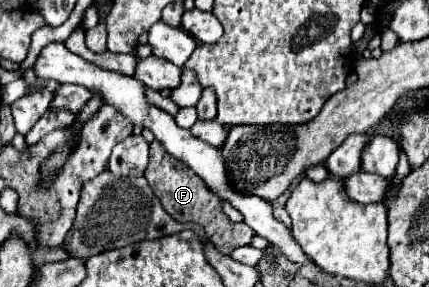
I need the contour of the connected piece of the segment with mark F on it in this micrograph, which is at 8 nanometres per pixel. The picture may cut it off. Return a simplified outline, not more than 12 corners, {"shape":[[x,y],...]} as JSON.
{"shape":[[153,140],[145,180],[163,208],[231,254],[255,236]]}

